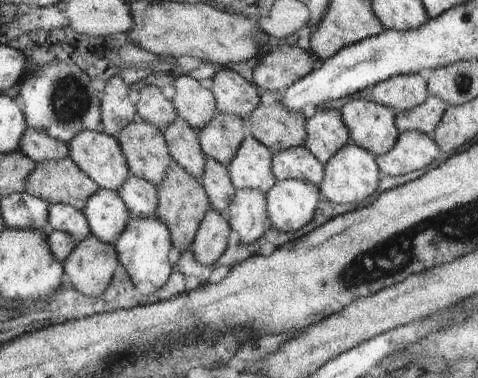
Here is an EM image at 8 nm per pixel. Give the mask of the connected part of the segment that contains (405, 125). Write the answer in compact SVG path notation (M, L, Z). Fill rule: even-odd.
M429 94L421 106L395 114L396 129L400 134L415 131L432 138L447 108L442 100Z

